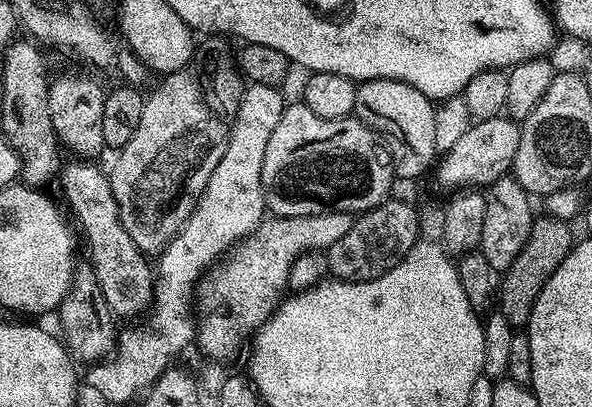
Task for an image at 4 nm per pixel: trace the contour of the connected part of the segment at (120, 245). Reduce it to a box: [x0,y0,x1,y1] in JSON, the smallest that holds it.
[57,159,155,318]

